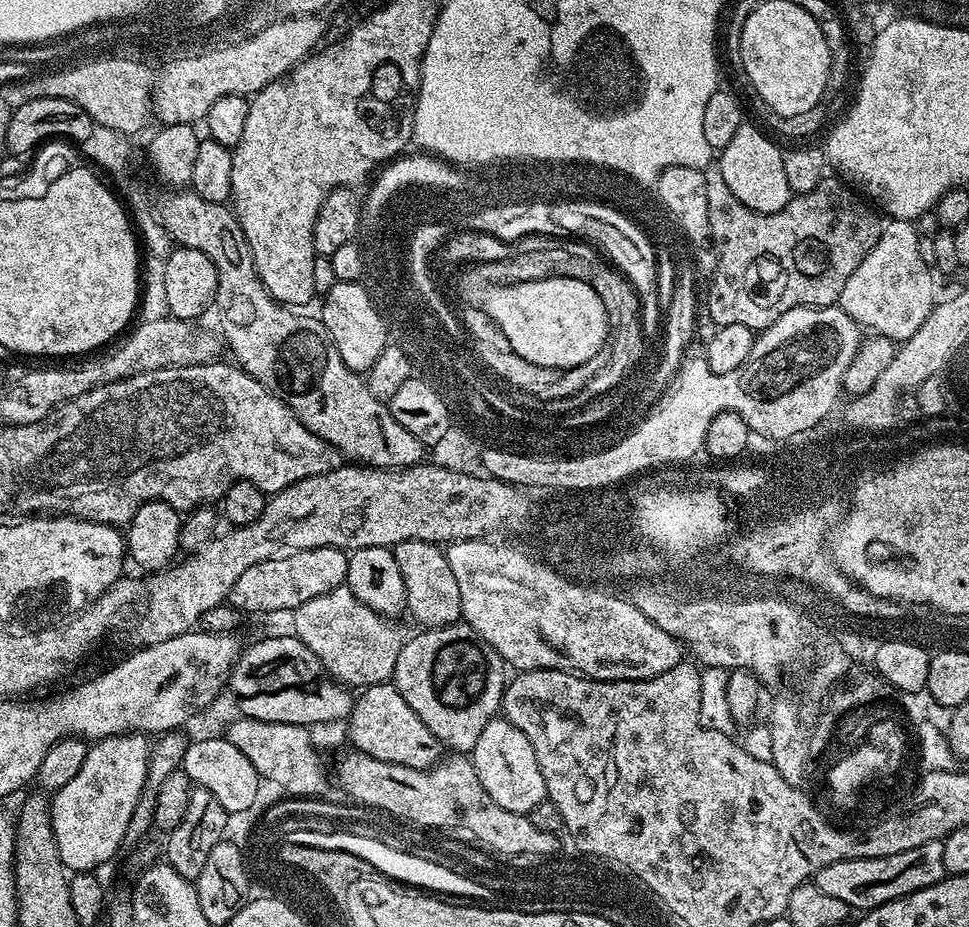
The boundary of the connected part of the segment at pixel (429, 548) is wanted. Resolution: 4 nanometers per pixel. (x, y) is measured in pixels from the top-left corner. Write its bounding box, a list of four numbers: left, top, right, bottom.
[392,540,462,630]

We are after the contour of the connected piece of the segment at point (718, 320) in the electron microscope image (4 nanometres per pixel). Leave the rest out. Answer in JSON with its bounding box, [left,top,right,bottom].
[704,163,884,330]

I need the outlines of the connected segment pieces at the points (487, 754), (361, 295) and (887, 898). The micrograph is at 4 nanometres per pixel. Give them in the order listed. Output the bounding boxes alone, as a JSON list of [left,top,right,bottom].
[[470,718,546,814],[322,282,390,373],[814,840,945,910]]

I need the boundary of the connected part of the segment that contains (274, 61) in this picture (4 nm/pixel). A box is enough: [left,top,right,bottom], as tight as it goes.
[157,15,328,125]

